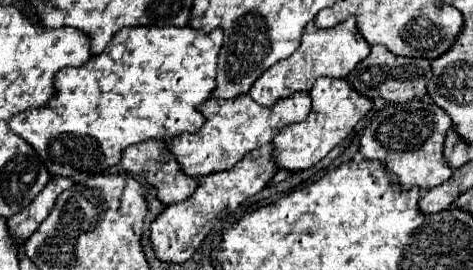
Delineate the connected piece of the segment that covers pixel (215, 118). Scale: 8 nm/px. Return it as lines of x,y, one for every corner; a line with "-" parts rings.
306,92
280,100
272,108
258,106
248,94
236,96
232,100
208,98
202,106
198,106
198,110
206,118
202,128
196,134
182,134
178,138
172,138
168,144
168,150
170,150
170,154
174,154
174,160
178,162
180,170
186,176
202,178
202,176
232,168
248,152
272,142
272,138
278,134
278,130
282,130
286,124
302,122
308,116
310,108
312,108
312,104
310,104
310,98

